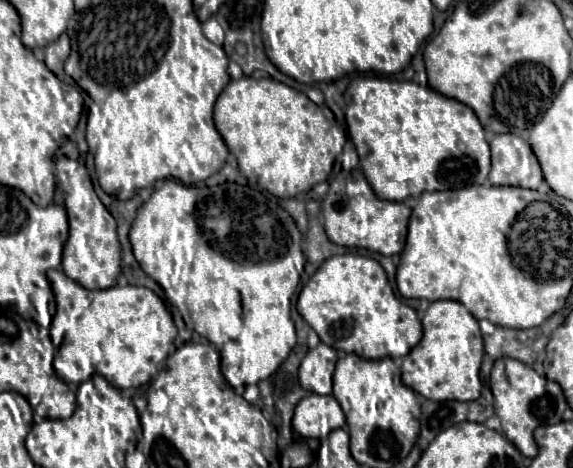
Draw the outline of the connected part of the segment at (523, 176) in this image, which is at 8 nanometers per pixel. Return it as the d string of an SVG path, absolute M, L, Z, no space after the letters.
M504 133L490 141L492 151L492 185L514 185L526 189L538 189L544 183L540 163L530 145L518 135Z

